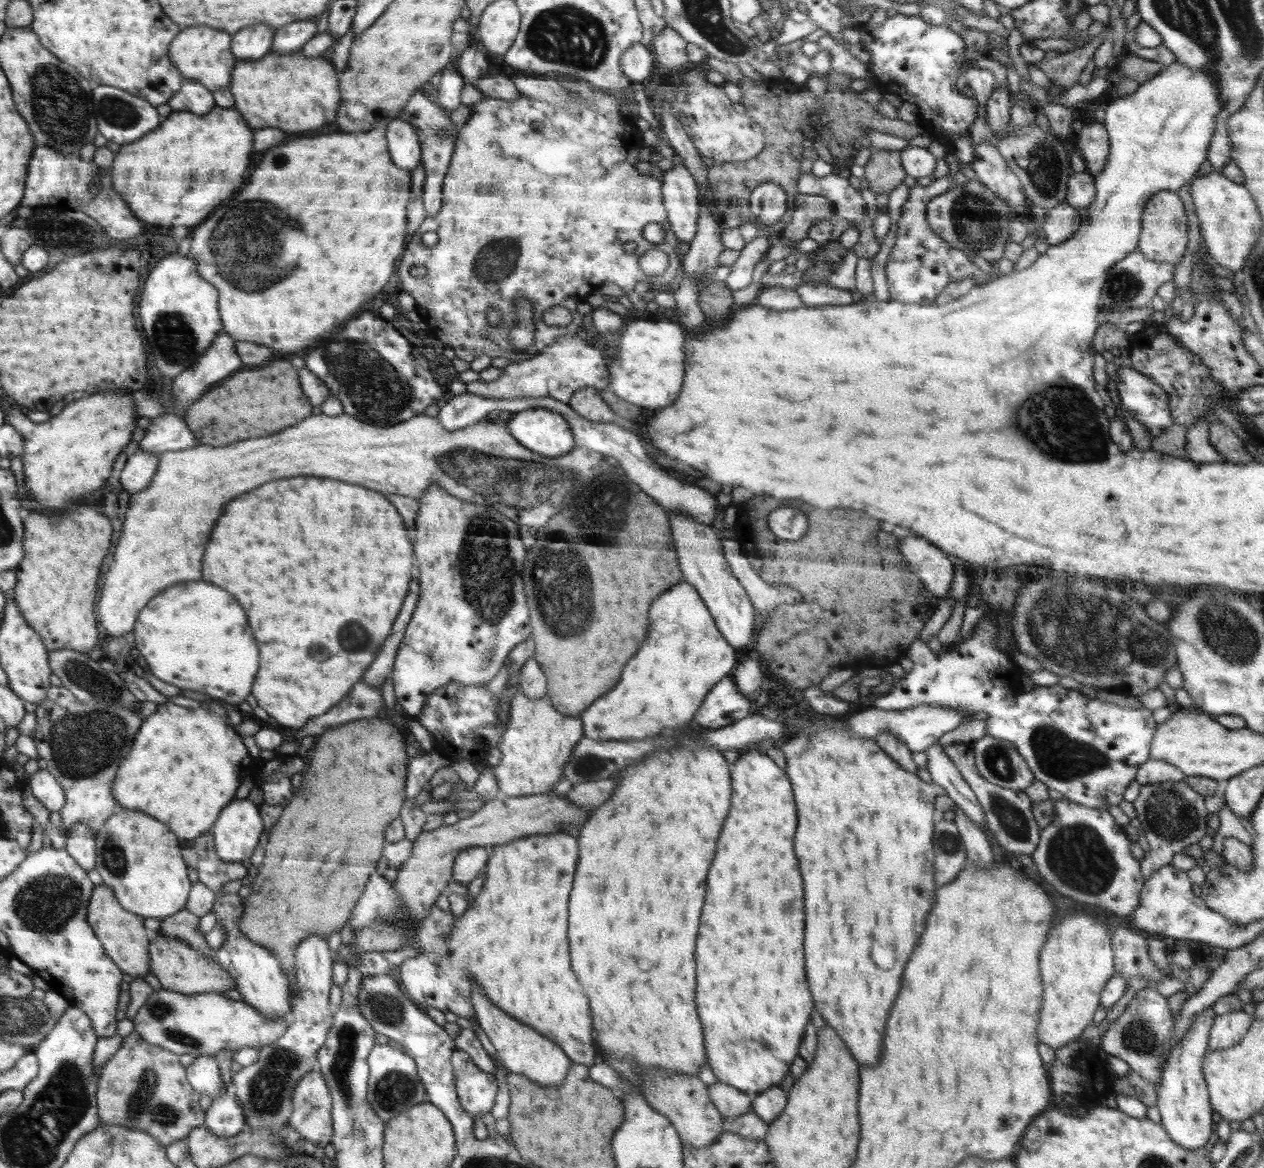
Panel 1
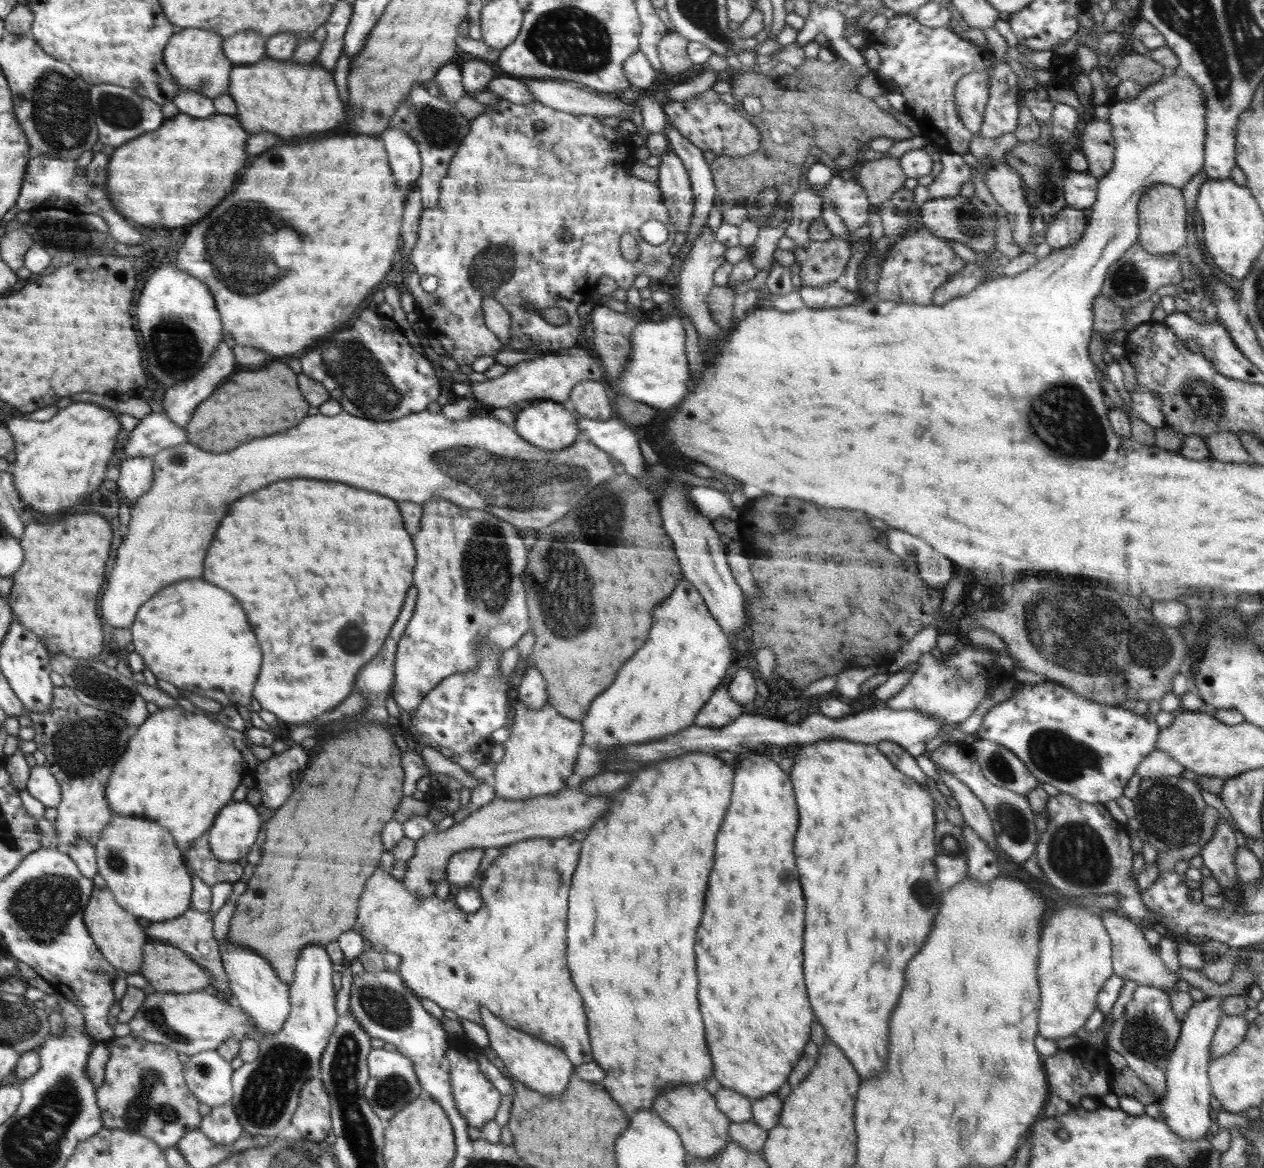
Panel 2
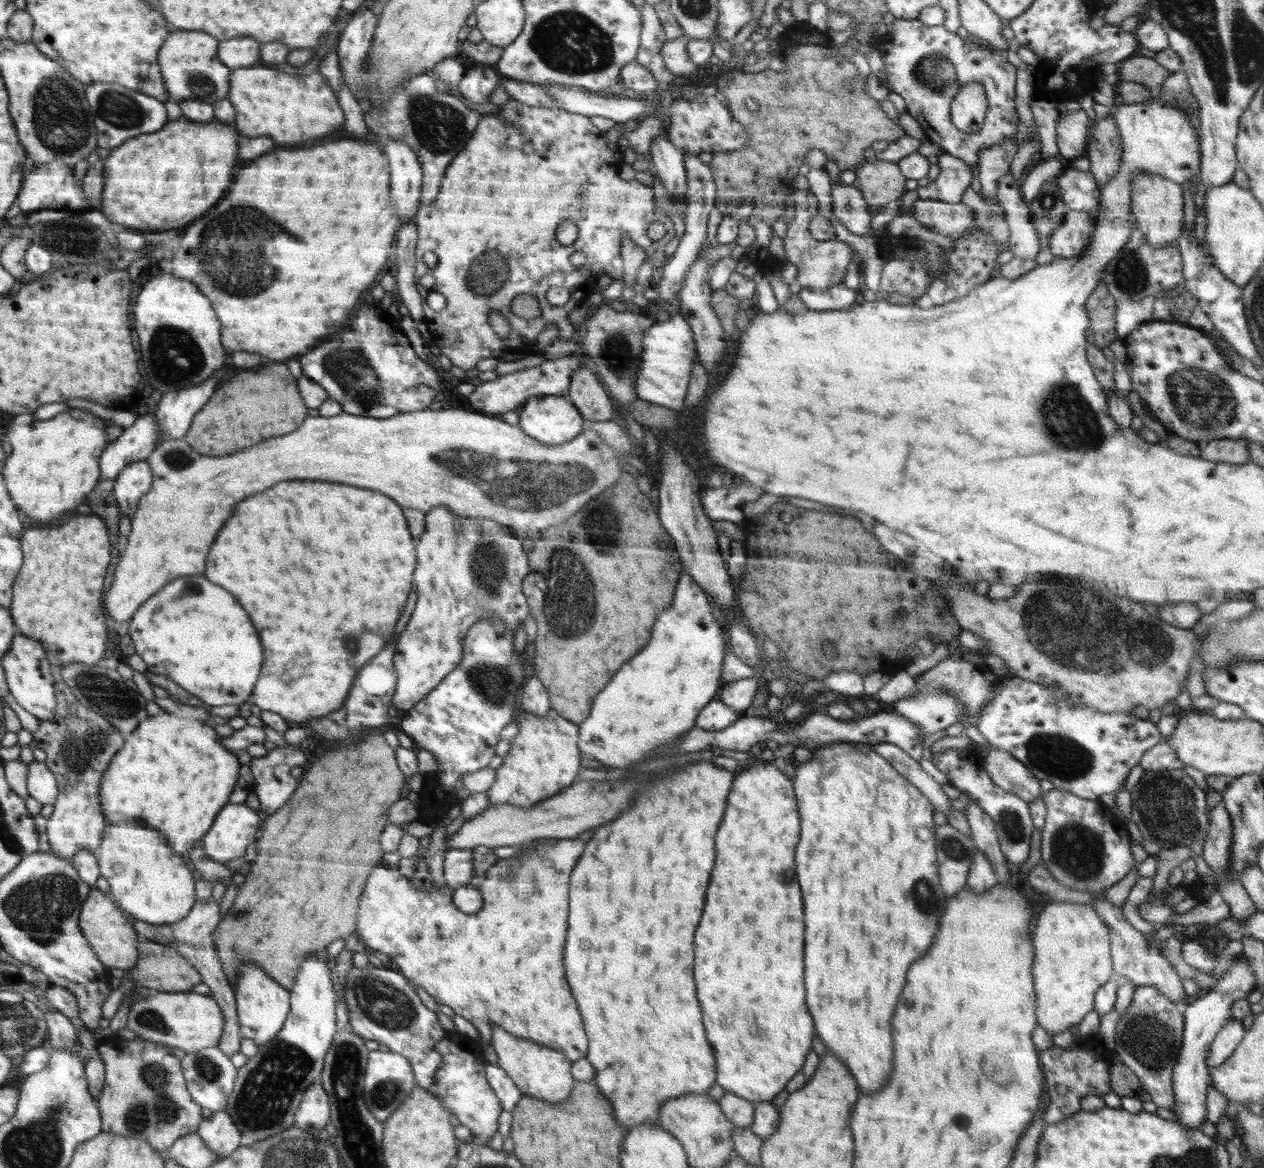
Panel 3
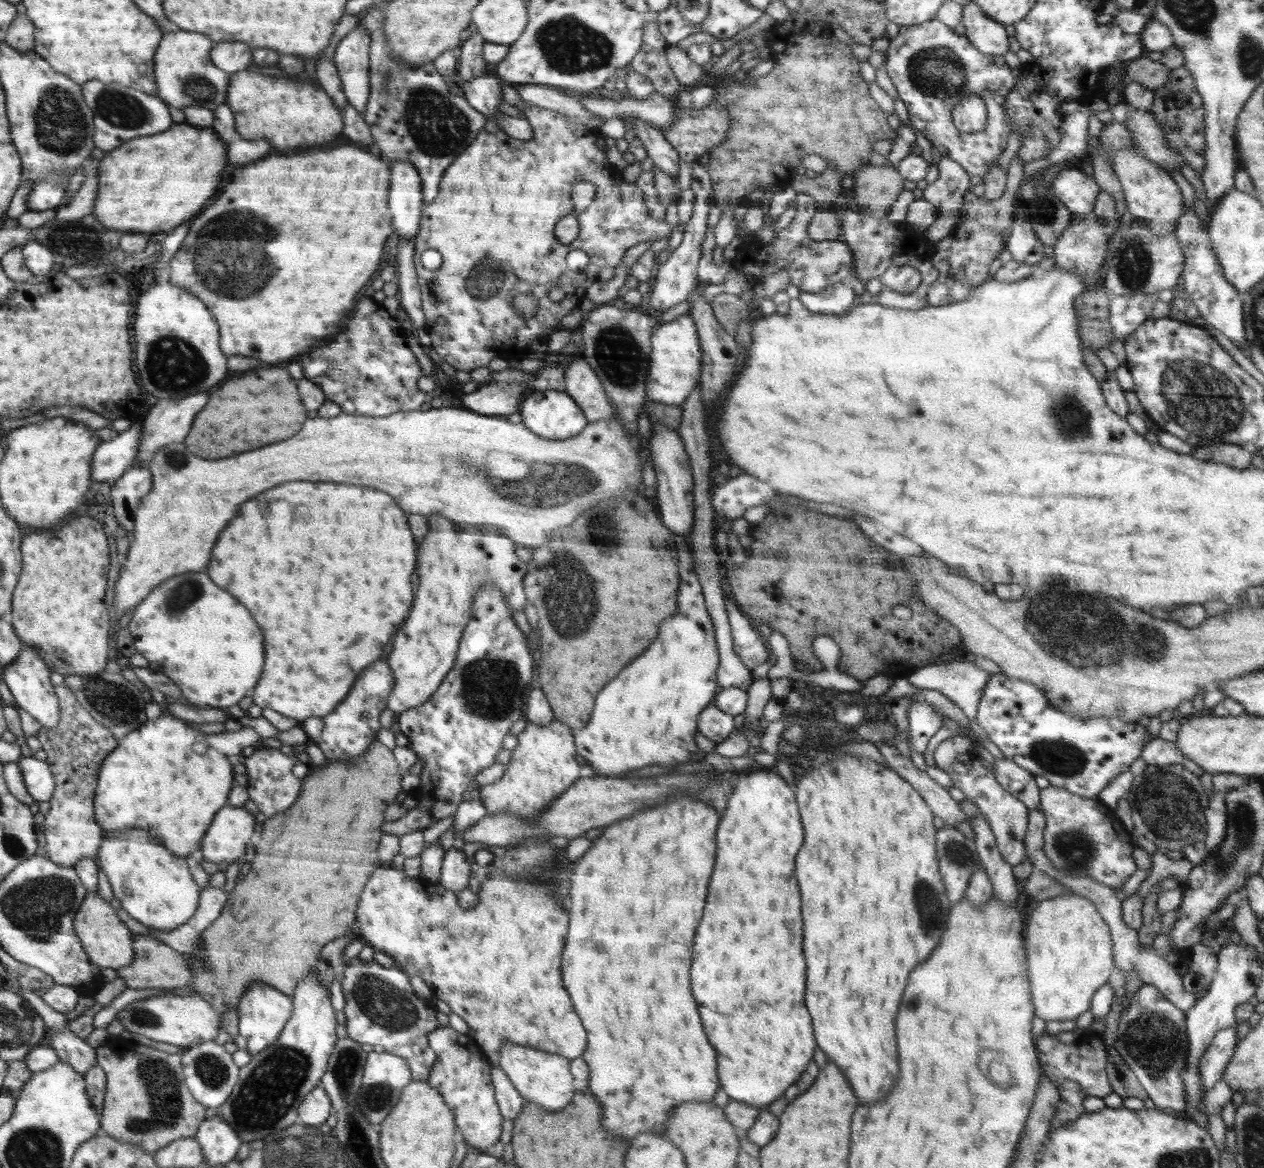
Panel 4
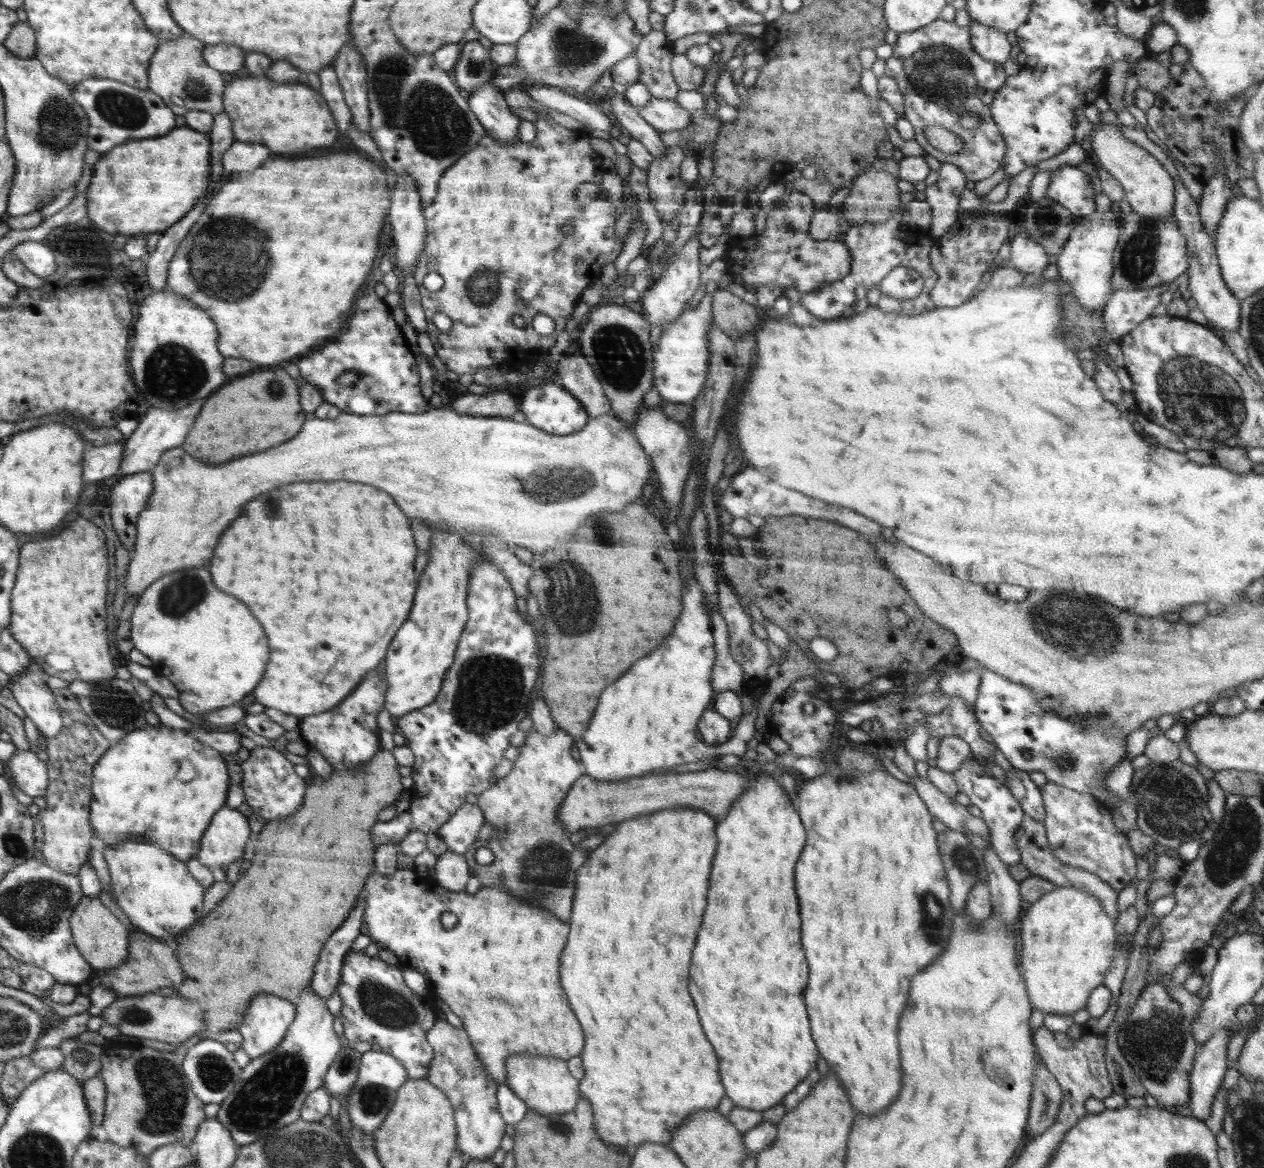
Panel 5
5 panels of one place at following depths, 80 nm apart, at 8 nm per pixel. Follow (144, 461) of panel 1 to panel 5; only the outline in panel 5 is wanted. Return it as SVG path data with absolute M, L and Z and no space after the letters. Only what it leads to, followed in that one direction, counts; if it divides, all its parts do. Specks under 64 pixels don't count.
M151 471L137 472L120 478L110 492L111 519L118 541L128 552L135 551L137 520L153 493Z

